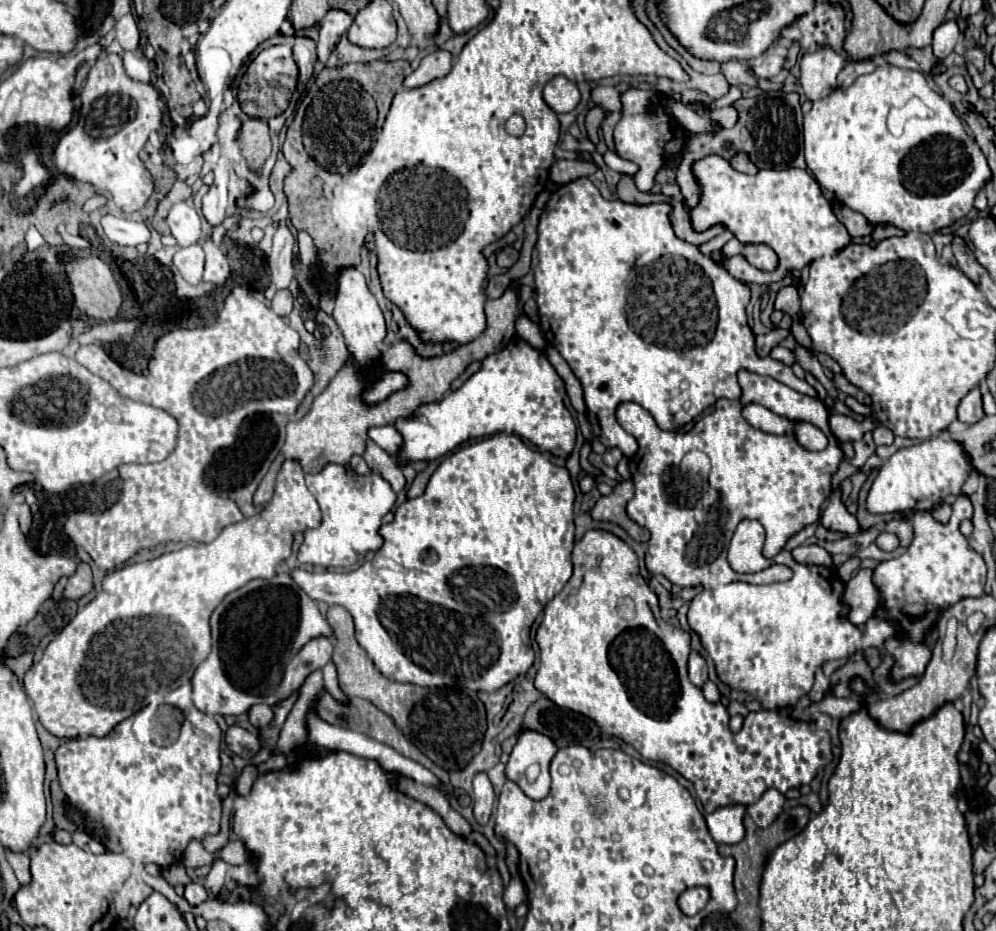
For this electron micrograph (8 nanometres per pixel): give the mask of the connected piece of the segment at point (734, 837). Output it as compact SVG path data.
M727 805L717 809L715 813L707 815L707 825L709 833L717 843L739 843L745 837L745 827L743 827L743 817L745 817L745 807L743 805Z

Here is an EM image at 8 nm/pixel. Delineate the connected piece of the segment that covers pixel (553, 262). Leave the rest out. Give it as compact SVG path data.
M581 177L569 185L563 185L553 191L553 195L547 201L547 205L541 213L541 219L539 219L539 239L537 239L535 249L539 253L539 265L537 265L539 269L535 267L535 301L537 301L539 313L541 313L541 323L539 323L541 331L543 331L545 339L557 347L557 351L563 355L563 359L569 363L569 367L581 381L583 391L585 391L589 423L593 427L595 437L605 447L619 447L625 457L635 455L638 450L637 441L615 419L615 409L619 407L619 403L633 401L633 403L641 405L643 409L647 409L663 431L675 431L675 429L683 427L685 423L689 423L691 419L695 419L697 415L701 415L707 407L715 405L717 399L721 399L721 397L739 399L737 371L741 367L747 371L755 371L759 375L771 376L802 394L817 397L815 389L805 379L797 379L789 365L783 365L781 361L775 361L771 357L759 357L755 353L755 335L749 327L747 313L745 313L745 307L749 303L749 287L745 283L733 279L723 267L713 263L713 259L709 255L703 255L697 247L677 239L677 235L673 235L673 227L669 227L669 205L667 203L631 205L631 203L623 203L619 199L607 201L601 197L599 189L587 177Z

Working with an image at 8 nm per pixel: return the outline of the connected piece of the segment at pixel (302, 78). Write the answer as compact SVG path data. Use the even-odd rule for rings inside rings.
M295 37L293 39L293 57L299 65L298 83L305 85L313 73L315 61L317 61L315 43L307 37Z

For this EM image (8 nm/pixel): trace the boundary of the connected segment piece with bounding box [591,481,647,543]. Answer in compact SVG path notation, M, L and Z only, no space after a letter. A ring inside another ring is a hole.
M621 481L611 495L601 497L595 507L591 509L591 517L593 521L613 521L617 525L621 525L635 541L645 543L647 541L647 531L643 527L639 527L637 523L633 523L627 513L625 513L625 505L627 501L633 497L635 487L633 481Z

